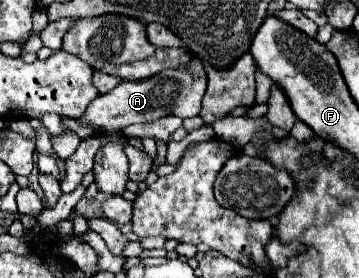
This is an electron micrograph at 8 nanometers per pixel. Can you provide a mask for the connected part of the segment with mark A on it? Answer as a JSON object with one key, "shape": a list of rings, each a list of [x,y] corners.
{"shape":[[[192,56],[192,60],[186,66],[164,68],[162,72],[144,80],[120,80],[116,88],[112,88],[106,94],[100,94],[94,102],[88,104],[88,110],[84,112],[84,118],[80,118],[80,122],[92,124],[94,128],[98,128],[96,132],[100,130],[108,132],[108,130],[122,130],[138,122],[154,122],[164,116],[192,118],[200,112],[200,102],[206,92],[206,82],[208,80],[202,60],[198,56]]]}

